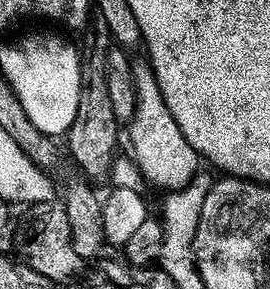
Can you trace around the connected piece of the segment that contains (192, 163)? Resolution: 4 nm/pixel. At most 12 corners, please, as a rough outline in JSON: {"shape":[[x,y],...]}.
{"shape":[[133,60],[132,158],[151,186],[189,186],[202,158],[162,99]]}

